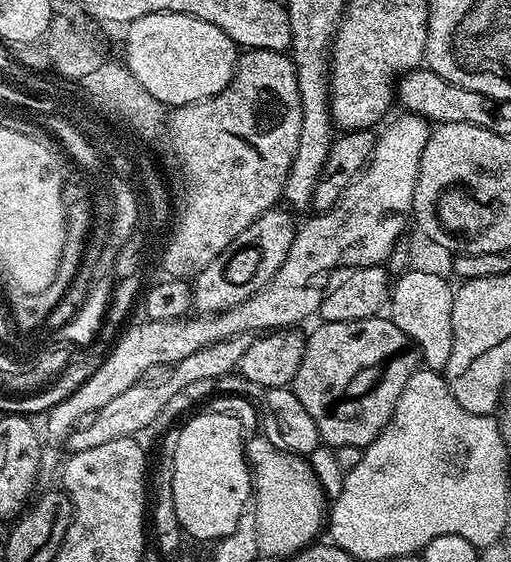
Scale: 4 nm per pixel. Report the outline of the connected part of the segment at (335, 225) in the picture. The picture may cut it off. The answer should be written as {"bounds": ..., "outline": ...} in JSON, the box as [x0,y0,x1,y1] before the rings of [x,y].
{"bounds":[45,114,432,442],"outline":[[[414,114],[402,115],[403,116],[397,117],[396,120],[393,121],[383,133],[381,131],[378,133],[375,142],[375,149],[373,150],[371,157],[367,160],[367,164],[364,166],[363,171],[360,172],[359,175],[356,176],[353,183],[348,186],[348,188],[345,190],[345,194],[341,194],[341,198],[334,204],[334,206],[332,206],[332,208],[330,208],[327,212],[320,212],[318,214],[312,215],[312,220],[307,220],[304,222],[304,224],[300,223],[298,225],[295,237],[293,238],[293,246],[289,246],[289,254],[285,258],[285,262],[281,262],[281,270],[277,270],[277,274],[273,274],[273,278],[267,285],[265,285],[263,289],[260,290],[260,292],[253,294],[249,299],[243,301],[243,303],[235,305],[234,308],[219,310],[214,314],[191,314],[182,320],[144,319],[142,321],[143,324],[135,324],[129,330],[127,328],[126,331],[124,331],[122,335],[120,335],[118,339],[115,340],[113,347],[110,349],[107,355],[102,358],[102,364],[100,365],[99,369],[97,369],[97,371],[88,378],[88,381],[85,382],[83,386],[81,386],[81,390],[77,390],[73,394],[69,394],[69,398],[65,398],[65,402],[57,402],[57,406],[53,406],[50,412],[46,413],[45,420],[47,420],[48,434],[51,435],[53,439],[59,440],[59,442],[66,441],[67,437],[75,431],[77,422],[86,421],[88,418],[94,416],[95,411],[97,411],[101,406],[105,406],[105,402],[113,402],[113,398],[117,398],[117,394],[121,394],[125,390],[129,390],[129,386],[140,383],[140,381],[143,380],[145,370],[149,366],[161,366],[162,364],[170,366],[172,364],[176,364],[177,362],[181,362],[181,358],[186,358],[186,356],[189,354],[193,354],[197,350],[201,350],[213,342],[221,342],[225,338],[233,338],[242,332],[248,334],[261,334],[266,330],[289,328],[292,326],[302,325],[302,320],[307,320],[310,318],[310,316],[314,317],[317,312],[317,292],[315,296],[314,276],[319,276],[322,274],[322,272],[333,271],[334,268],[346,258],[346,256],[349,262],[348,265],[350,265],[351,268],[364,268],[370,264],[383,264],[400,243],[399,235],[402,234],[403,227],[406,226],[407,220],[409,224],[409,217],[412,215],[411,207],[413,206],[413,194],[415,193],[415,187],[417,186],[417,174],[419,173],[419,167],[421,166],[421,154],[425,150],[425,142],[429,142],[429,138],[431,137],[432,125],[428,123],[428,121],[424,120],[422,116],[417,116]]]}

